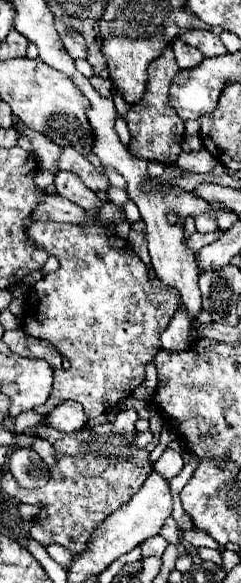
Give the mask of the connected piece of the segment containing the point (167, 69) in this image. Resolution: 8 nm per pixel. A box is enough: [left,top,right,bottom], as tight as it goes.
[124,45,184,165]

